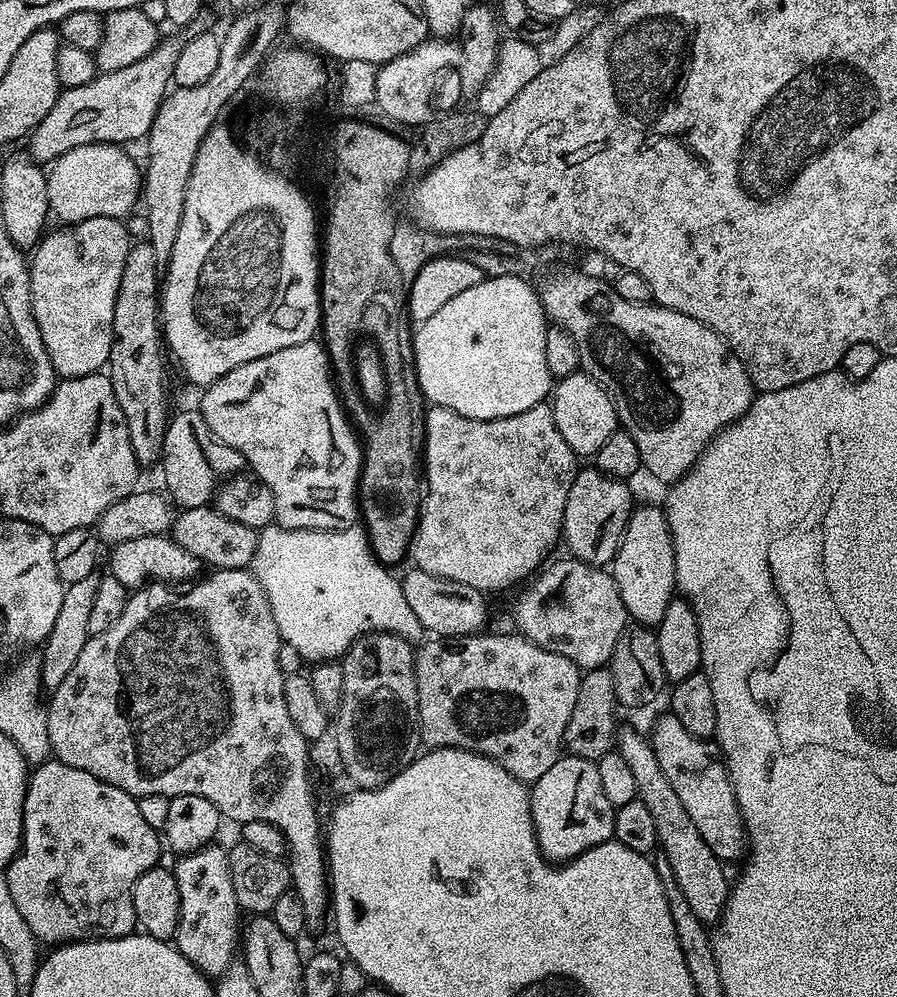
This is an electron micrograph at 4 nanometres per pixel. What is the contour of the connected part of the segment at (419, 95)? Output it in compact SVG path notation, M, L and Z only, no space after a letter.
M429 38L414 50L379 65L375 107L385 116L398 118L398 122L417 126L428 124L434 117L430 93L432 84L436 84L436 76L440 76L448 64L460 64L456 43L452 38Z

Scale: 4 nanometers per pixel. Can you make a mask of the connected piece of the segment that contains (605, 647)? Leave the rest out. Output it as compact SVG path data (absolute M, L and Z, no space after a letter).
M575 558L567 559L549 563L517 598L517 629L530 642L570 658L582 670L603 668L611 661L614 646L618 646L630 617L626 606L622 606L622 594L618 594L611 571Z

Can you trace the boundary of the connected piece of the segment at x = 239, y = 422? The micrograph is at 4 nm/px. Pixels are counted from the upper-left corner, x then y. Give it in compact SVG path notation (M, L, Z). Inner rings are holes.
M313 338L306 342L298 342L298 346L286 346L286 350L274 350L274 354L266 354L262 358L254 358L254 362L240 364L234 370L230 370L230 374L226 374L214 381L213 384L207 385L203 392L204 397L198 404L198 411L202 414L202 418L206 418L206 426L210 426L212 433L222 442L226 442L226 446L238 450L238 454L242 454L245 465L258 479L266 482L266 486L270 486L270 494L274 494L275 523L282 528L310 530L311 532L337 532L343 528L353 527L357 523L362 444L346 415L345 409L342 407L339 395L334 391L334 376L330 371L328 353L325 352L324 345L319 339Z

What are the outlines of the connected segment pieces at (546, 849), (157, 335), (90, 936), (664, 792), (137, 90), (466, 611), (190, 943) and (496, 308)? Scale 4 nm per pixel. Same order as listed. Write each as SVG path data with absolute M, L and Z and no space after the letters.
M571 754L561 755L560 760L554 762L554 766L550 766L550 770L546 770L546 774L542 774L542 778L538 778L536 783L531 785L530 799L532 821L540 853L550 862L573 860L586 850L613 839L612 831L614 830L616 809L612 807L610 798L606 798L606 794L602 791L602 781L598 778L598 766L594 760L587 760Z
M136 242L129 247L126 254L126 267L122 270L122 282L118 288L118 298L114 304L114 330L112 331L112 345L110 346L110 358L106 365L106 375L108 380L114 386L114 398L118 398L118 406L122 410L122 418L126 418L126 430L130 434L130 446L134 450L134 458L137 465L161 463L164 454L164 439L166 438L166 430L170 419L170 411L168 412L168 376L164 373L164 356L166 360L166 352L162 347L162 325L160 322L160 298L159 291L162 283L162 266L158 262L158 258L154 258L154 246L150 246L146 242Z
M49 758L31 769L24 799L24 838L20 841L19 852L6 869L14 906L18 906L22 918L26 918L26 926L30 926L37 941L44 946L71 944L74 940L109 940L119 936L131 936L138 928L132 901L132 887L142 874L146 874L146 870L157 867L159 860L156 859L160 856L160 844L162 848L162 840L157 829L146 826L145 820L142 819L137 797L126 794L126 790L118 790L118 786L110 786L94 778L94 774L86 774L86 770L74 770L74 766L66 766L60 760Z
M621 727L616 733L614 748L634 774L634 783L638 785L637 797L654 817L654 830L658 830L658 848L670 862L670 870L674 870L674 882L678 882L678 890L682 890L686 903L698 919L703 920L705 925L715 925L724 911L724 902L730 891L730 876L728 880L724 873L725 865L716 857L714 850L702 842L698 826L694 826L690 814L686 814L686 806L682 806L678 793L674 786L670 786L666 774L662 774L662 766L658 766L658 758L649 737L632 728Z
M161 39L157 43L155 50L138 62L134 66L122 66L122 70L113 72L100 72L86 86L74 86L61 91L59 98L54 102L54 110L42 118L42 122L37 126L35 132L31 133L27 141L27 151L33 160L41 166L48 166L66 154L67 151L74 150L75 147L88 143L102 143L125 146L131 139L147 136L150 126L154 122L154 114L158 114L160 104L170 91L172 84L172 71L178 62L181 41Z
M415 566L409 569L400 580L402 594L406 594L406 603L410 605L410 610L414 610L418 622L422 622L425 633L436 638L455 638L475 636L485 631L489 600L485 593L474 586L465 586L462 582L450 582L450 578L426 574L426 570Z
M213 842L196 852L185 852L174 864L176 881L178 882L178 930L174 937L176 949L195 966L197 970L209 978L219 978L232 967L234 957L238 952L238 935L241 933L240 916L242 909L234 894L234 882L230 878L229 849L219 848L219 843Z
M520 274L514 275L518 276L489 275L482 282L478 282L478 286L470 286L470 290L458 294L455 298L450 298L450 302L446 302L446 306L442 306L442 310L438 310L438 314L426 318L426 322L422 322L415 329L412 348L416 351L416 373L420 389L424 392L424 399L429 405L437 408L449 408L466 418L493 420L494 418L510 418L510 414L522 414L522 410L530 410L549 399L554 388L554 377L550 374L550 366L546 366L546 334L550 321L544 314L539 291L535 287L532 289L520 277Z

